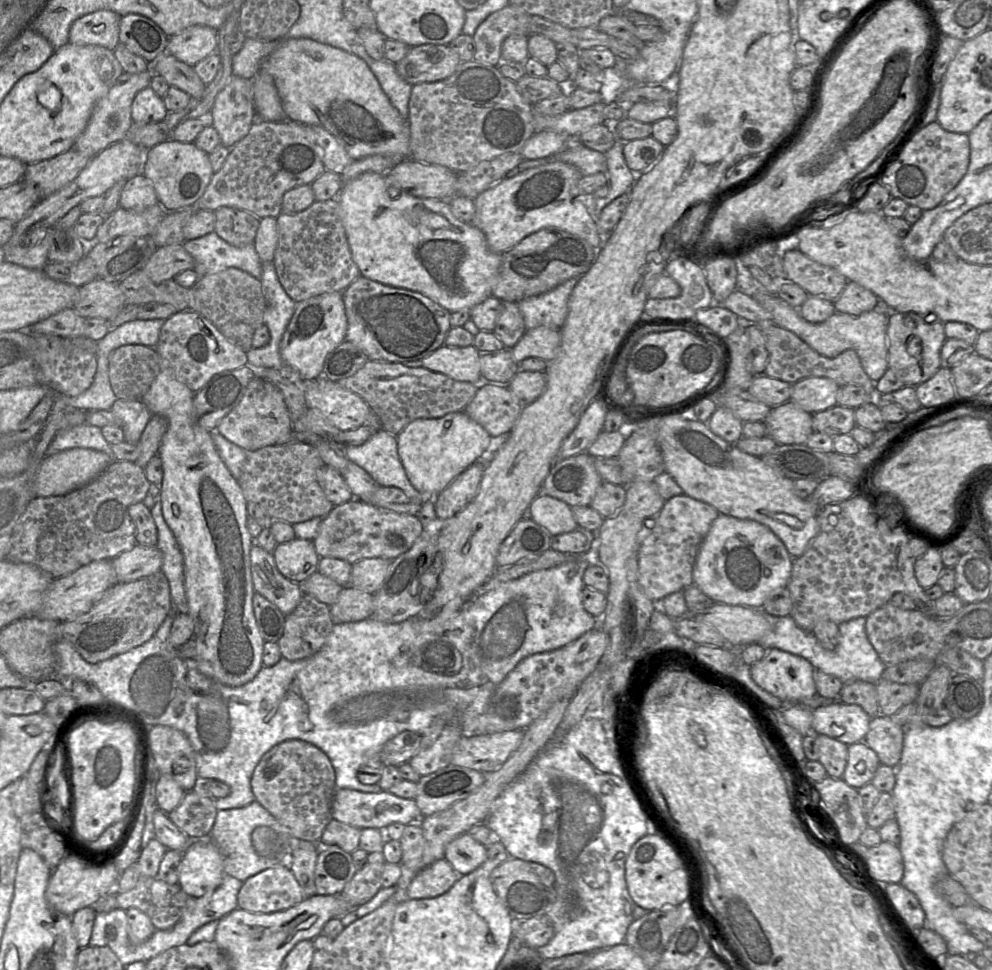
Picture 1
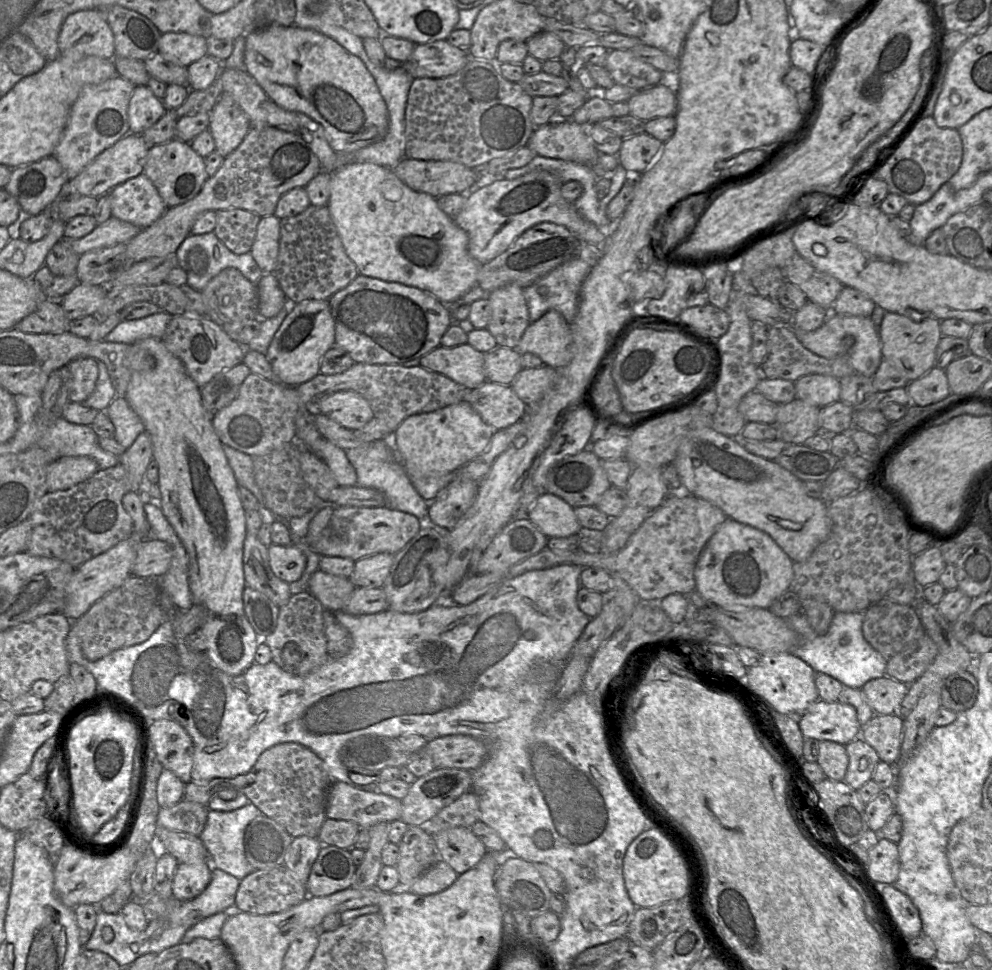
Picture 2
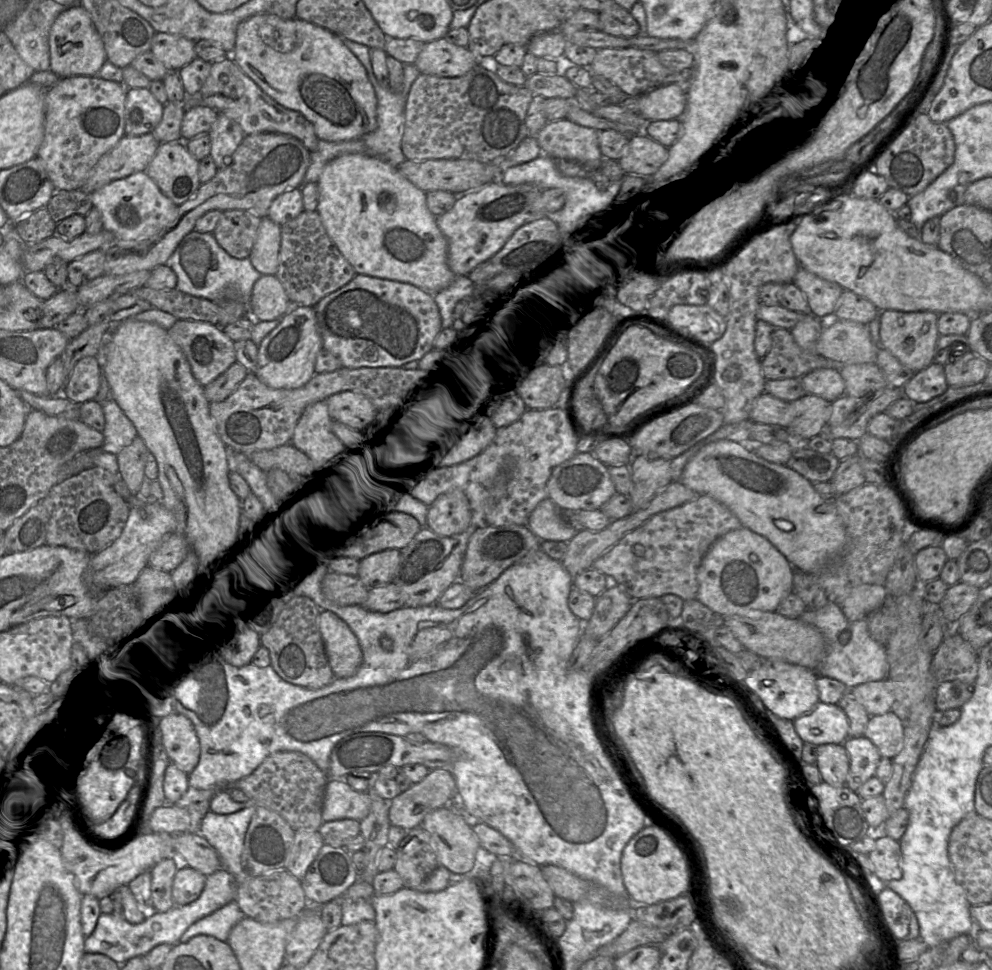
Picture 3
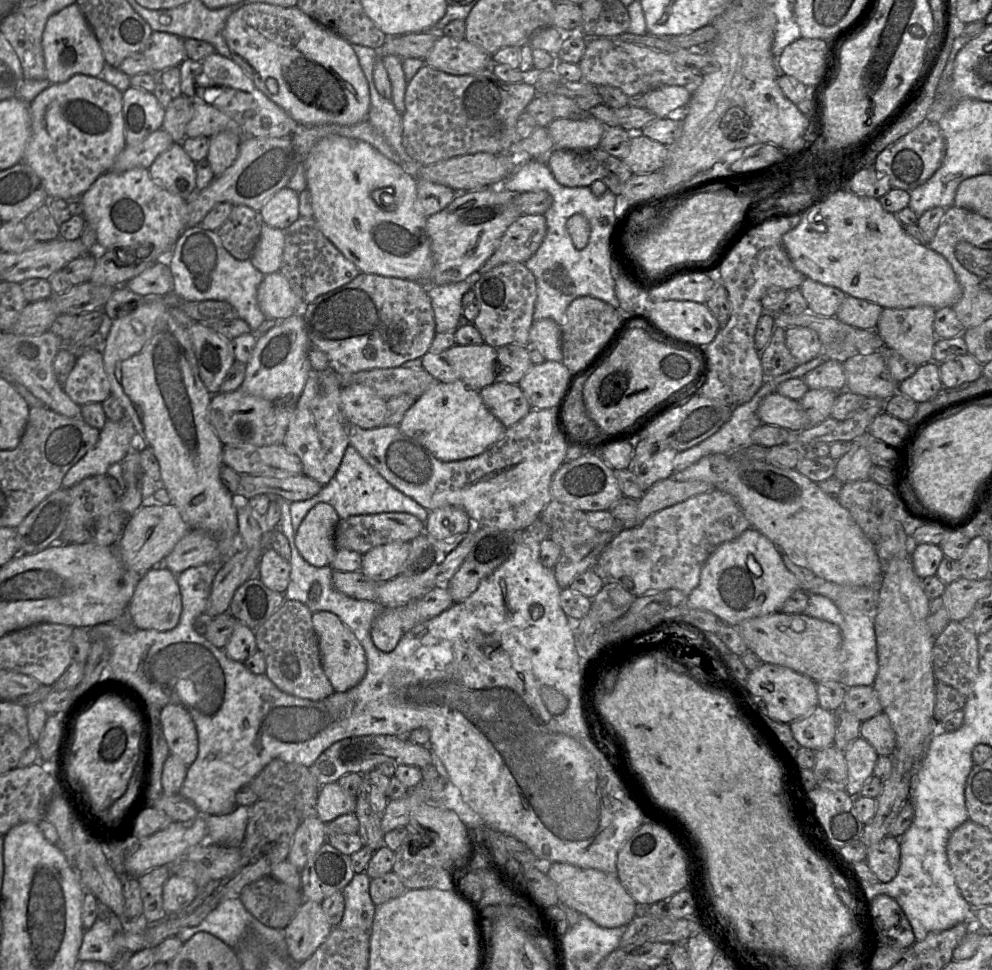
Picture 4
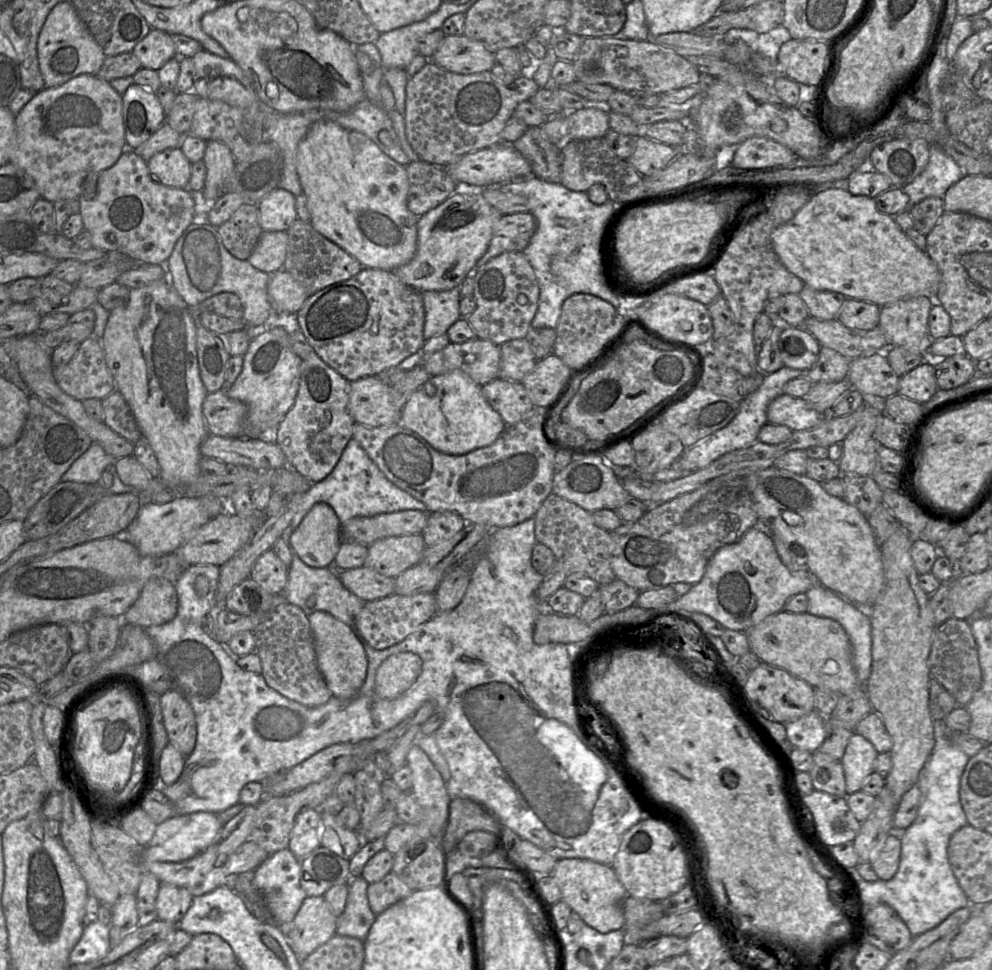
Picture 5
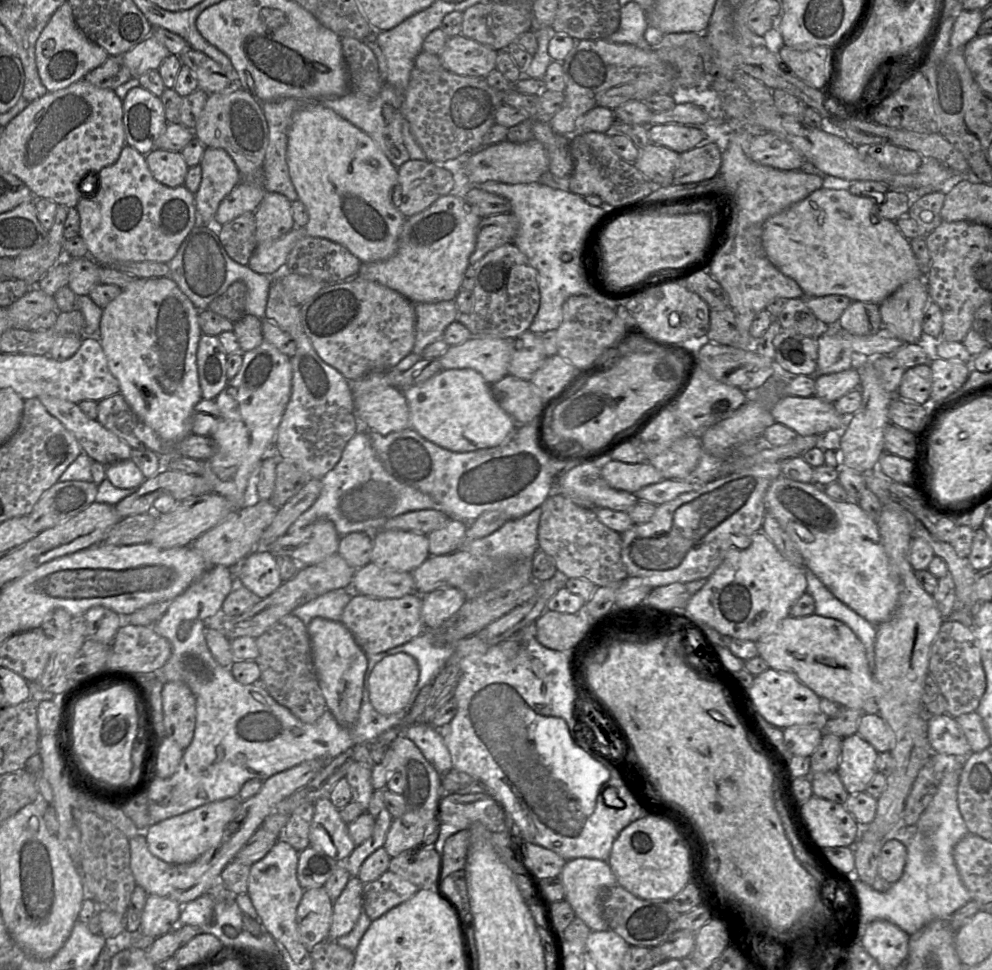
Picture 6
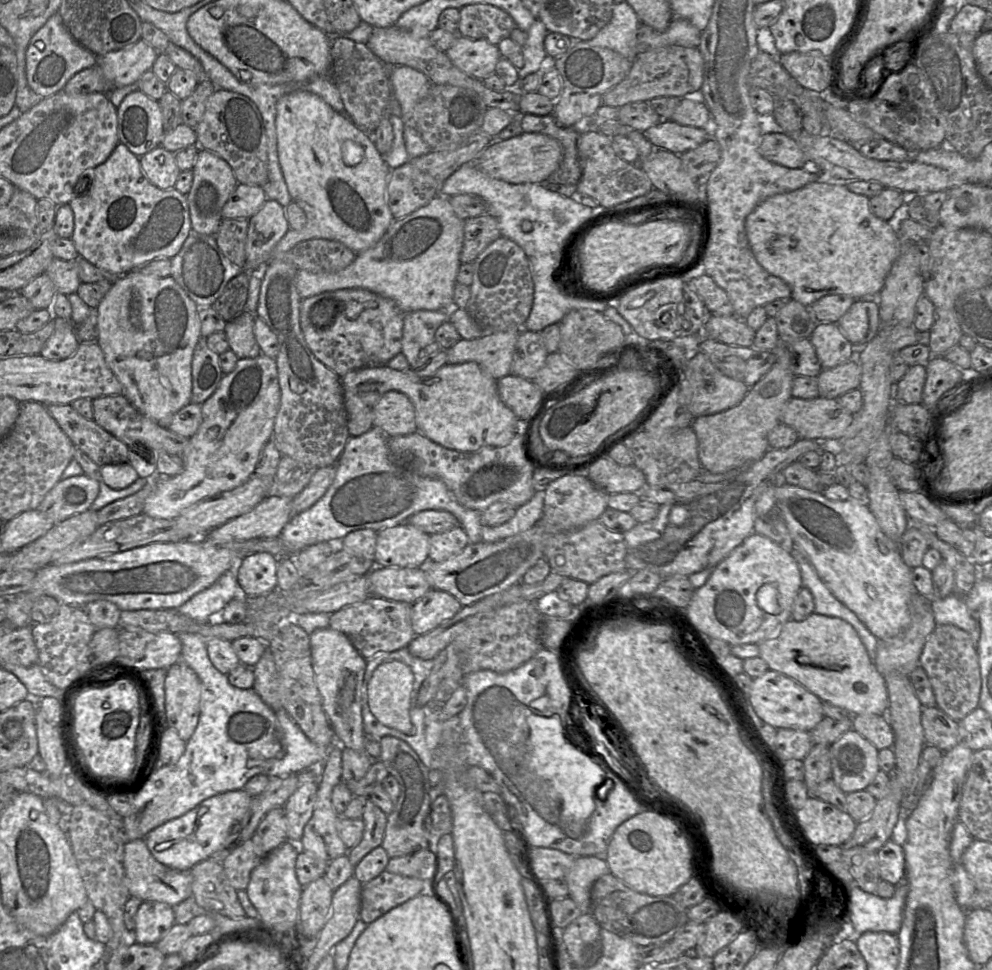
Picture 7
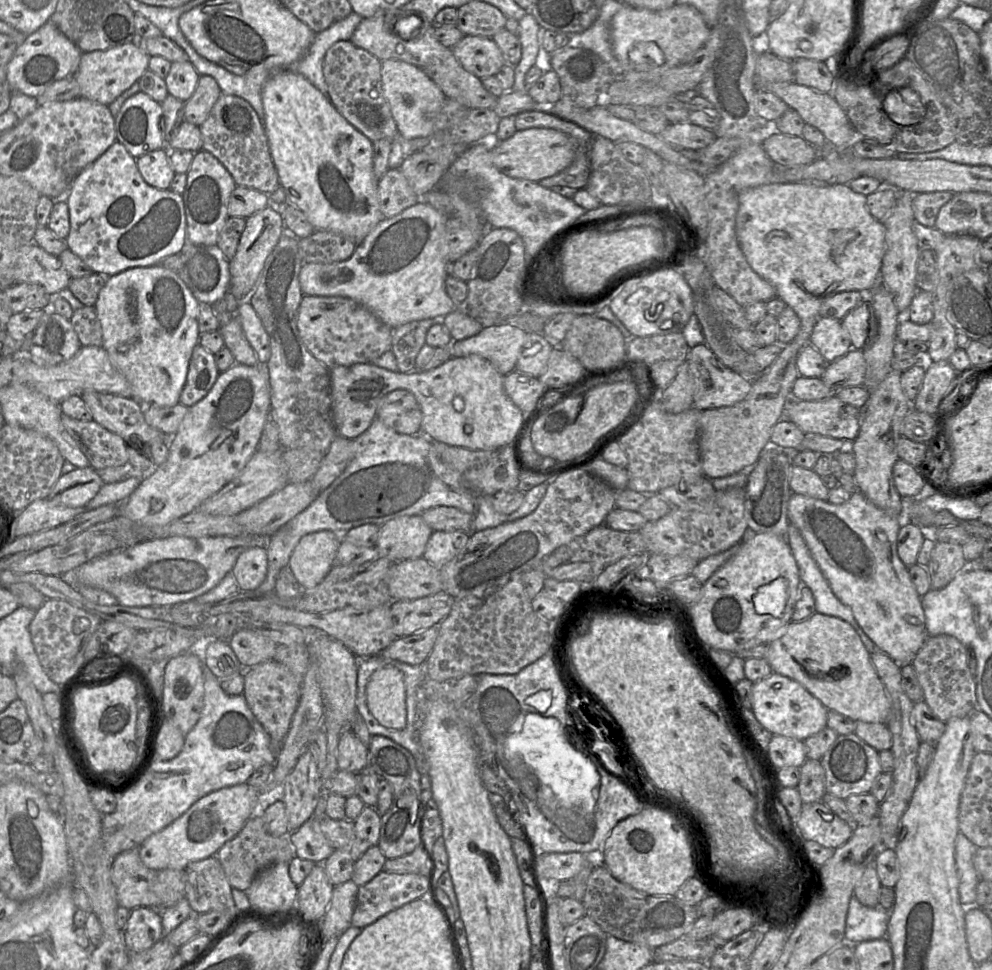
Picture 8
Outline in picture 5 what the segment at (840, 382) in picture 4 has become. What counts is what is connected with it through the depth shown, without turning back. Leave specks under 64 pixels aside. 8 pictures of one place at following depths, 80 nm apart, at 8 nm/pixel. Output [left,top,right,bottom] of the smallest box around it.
[806,346,850,383]

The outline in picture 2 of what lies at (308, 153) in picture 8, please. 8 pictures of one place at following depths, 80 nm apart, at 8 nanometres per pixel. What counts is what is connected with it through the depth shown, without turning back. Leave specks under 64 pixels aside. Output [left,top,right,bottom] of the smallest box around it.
[250,162,481,304]

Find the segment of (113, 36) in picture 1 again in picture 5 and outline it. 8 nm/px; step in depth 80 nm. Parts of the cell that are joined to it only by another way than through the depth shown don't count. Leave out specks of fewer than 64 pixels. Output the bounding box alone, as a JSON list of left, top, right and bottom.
[37,2,106,88]

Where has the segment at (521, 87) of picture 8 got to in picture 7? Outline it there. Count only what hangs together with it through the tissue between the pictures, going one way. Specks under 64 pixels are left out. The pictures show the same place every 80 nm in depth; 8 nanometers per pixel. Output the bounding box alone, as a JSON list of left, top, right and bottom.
[518,19,549,79]

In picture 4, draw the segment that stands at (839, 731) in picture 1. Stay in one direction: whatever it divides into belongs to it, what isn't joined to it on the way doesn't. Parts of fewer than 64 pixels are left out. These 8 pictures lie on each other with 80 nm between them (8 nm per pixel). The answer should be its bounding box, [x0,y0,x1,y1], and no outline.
[790,705,836,751]

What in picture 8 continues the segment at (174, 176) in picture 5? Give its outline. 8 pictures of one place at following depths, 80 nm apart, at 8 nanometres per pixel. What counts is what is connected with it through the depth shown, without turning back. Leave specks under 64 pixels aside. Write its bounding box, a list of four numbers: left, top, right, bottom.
[136,149,176,189]

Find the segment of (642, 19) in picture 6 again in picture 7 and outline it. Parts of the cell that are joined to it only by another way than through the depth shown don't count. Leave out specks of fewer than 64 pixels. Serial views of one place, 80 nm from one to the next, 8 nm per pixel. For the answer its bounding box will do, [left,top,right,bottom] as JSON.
[589,2,641,61]

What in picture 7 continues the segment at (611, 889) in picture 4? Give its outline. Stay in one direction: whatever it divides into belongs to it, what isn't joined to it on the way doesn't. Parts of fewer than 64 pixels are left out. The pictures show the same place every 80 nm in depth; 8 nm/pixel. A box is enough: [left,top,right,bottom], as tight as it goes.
[564,857,610,913]

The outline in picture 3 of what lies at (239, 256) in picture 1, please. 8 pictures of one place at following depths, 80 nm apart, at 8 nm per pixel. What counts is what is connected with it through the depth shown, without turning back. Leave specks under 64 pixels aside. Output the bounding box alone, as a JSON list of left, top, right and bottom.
[167,232,262,318]

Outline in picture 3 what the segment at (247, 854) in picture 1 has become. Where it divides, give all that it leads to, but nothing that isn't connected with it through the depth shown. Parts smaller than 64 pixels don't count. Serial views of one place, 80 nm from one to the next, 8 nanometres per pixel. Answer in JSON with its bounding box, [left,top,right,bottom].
[198,803,256,876]

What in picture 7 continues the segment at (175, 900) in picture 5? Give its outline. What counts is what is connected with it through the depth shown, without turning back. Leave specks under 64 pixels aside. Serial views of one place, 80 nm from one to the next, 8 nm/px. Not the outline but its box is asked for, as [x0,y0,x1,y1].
[132,901,176,945]

